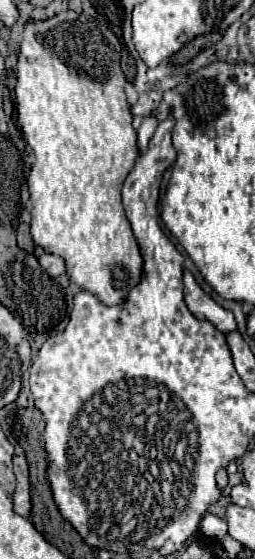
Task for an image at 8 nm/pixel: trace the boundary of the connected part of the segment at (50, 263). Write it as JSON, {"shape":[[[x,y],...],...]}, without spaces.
{"shape":[[[44,253],[44,255],[38,257],[38,263],[50,277],[58,277],[58,275],[62,275],[66,271],[66,265],[64,265],[64,261],[58,255]]]}

